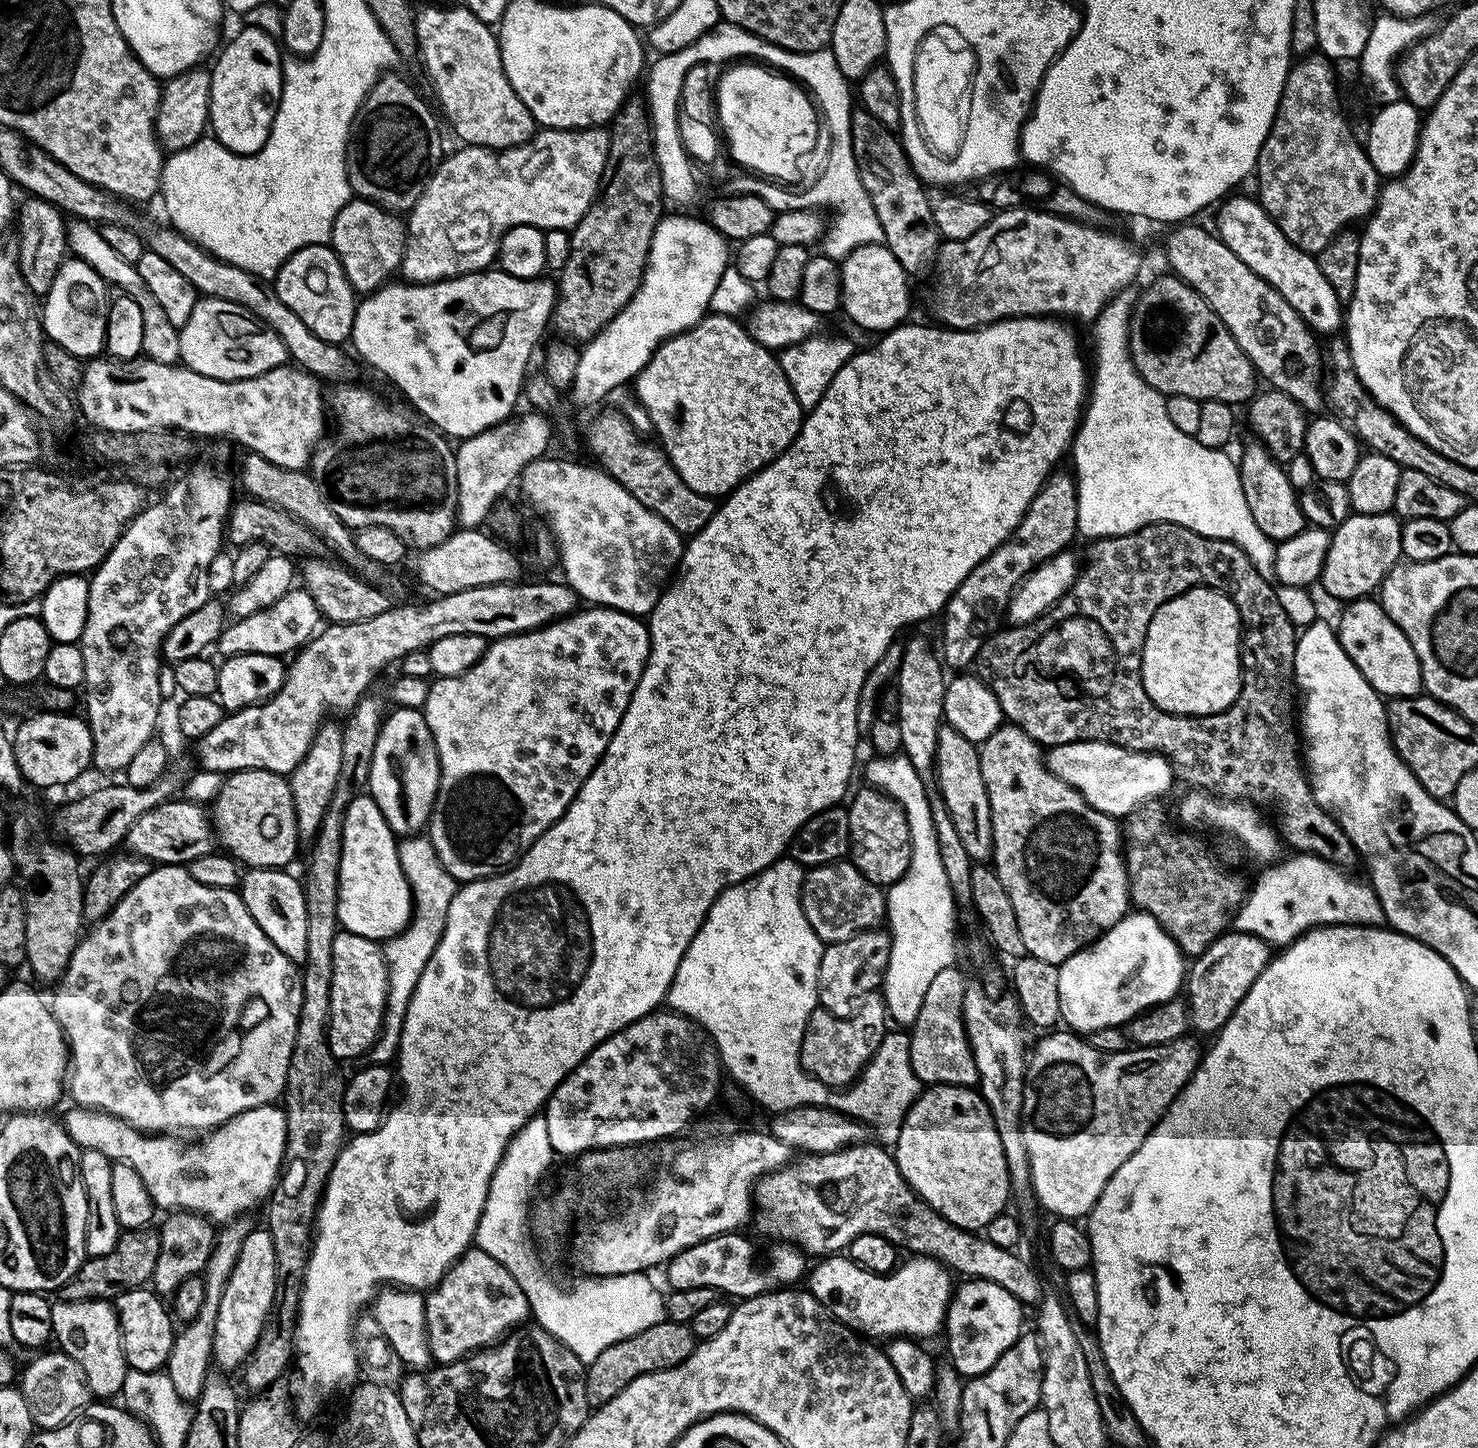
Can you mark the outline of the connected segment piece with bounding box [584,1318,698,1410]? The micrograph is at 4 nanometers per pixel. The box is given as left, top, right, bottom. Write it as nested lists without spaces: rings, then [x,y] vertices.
[[[665,1318],[630,1338],[622,1338],[622,1342],[614,1342],[614,1346],[606,1346],[606,1350],[602,1350],[602,1354],[598,1354],[594,1362],[586,1365],[584,1377],[589,1409],[595,1410],[610,1402],[614,1394],[626,1390],[626,1386],[630,1386],[630,1382],[634,1382],[634,1378],[642,1374],[661,1372],[686,1362],[686,1358],[690,1358],[690,1354],[696,1349],[697,1343],[696,1335],[692,1333],[689,1325]]]

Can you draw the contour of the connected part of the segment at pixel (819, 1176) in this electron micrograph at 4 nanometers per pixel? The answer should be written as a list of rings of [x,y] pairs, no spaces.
[[[876,1142],[855,1144],[821,1156],[804,1154],[789,1160],[784,1167],[768,1172],[762,1179],[757,1180],[754,1189],[754,1208],[754,1224],[756,1220],[757,1230],[764,1235],[761,1237],[795,1244],[801,1252],[812,1258],[823,1258],[839,1253],[847,1249],[849,1242],[858,1234],[873,1232],[884,1236],[891,1244],[901,1249],[909,1248],[912,1251],[909,1253],[916,1256],[930,1256],[933,1260],[939,1260],[953,1273],[961,1272],[961,1277],[994,1282],[1010,1290],[1010,1294],[1014,1294],[1014,1298],[1018,1298],[1021,1305],[1036,1306],[1042,1299],[1040,1278],[1035,1270],[1019,1256],[1019,1251],[994,1246],[994,1242],[990,1242],[983,1235],[943,1220],[904,1181],[896,1165],[895,1155],[887,1147]]]

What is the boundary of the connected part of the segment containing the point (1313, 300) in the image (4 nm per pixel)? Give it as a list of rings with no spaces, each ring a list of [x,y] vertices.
[[[1232,194],[1219,205],[1220,213],[1216,220],[1220,223],[1218,235],[1254,274],[1261,276],[1270,286],[1274,286],[1294,306],[1294,310],[1308,323],[1313,333],[1336,332],[1342,328],[1342,301],[1338,294],[1326,282],[1322,270],[1318,270],[1318,262],[1311,251],[1305,250],[1299,244],[1291,244],[1278,230],[1278,226],[1266,214],[1259,199]]]

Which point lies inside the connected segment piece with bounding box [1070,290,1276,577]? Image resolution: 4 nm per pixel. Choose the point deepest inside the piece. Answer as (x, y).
(1133, 467)

